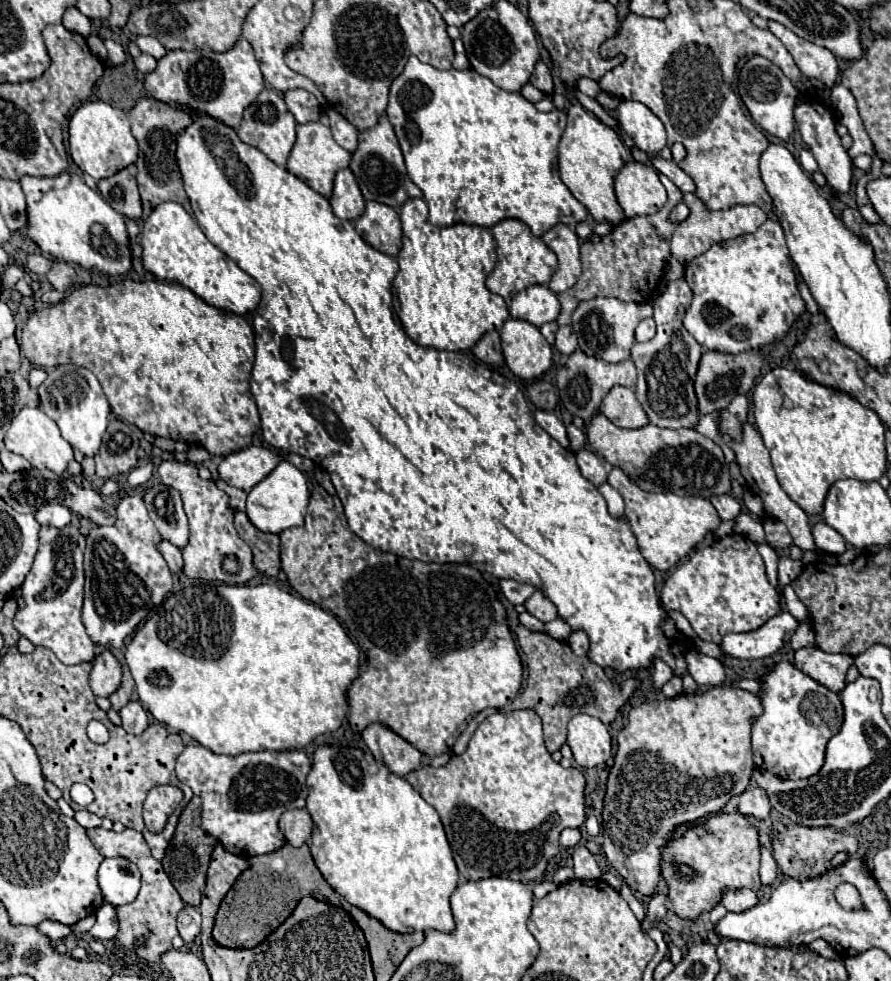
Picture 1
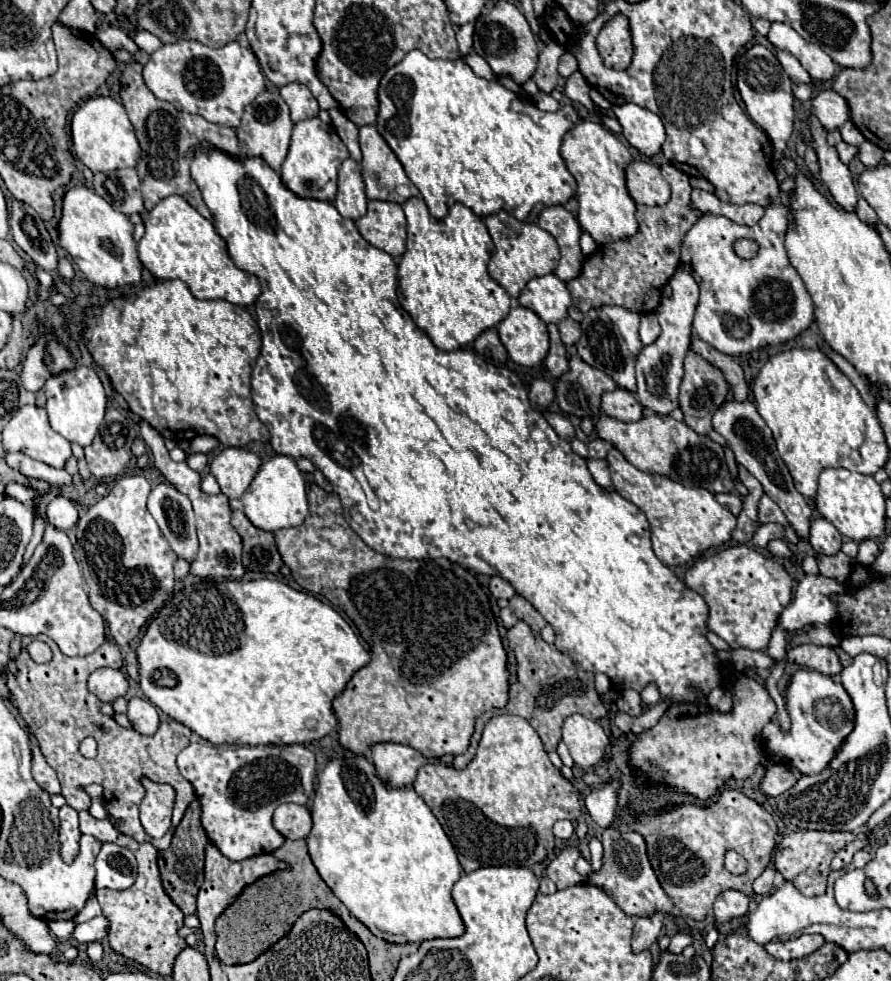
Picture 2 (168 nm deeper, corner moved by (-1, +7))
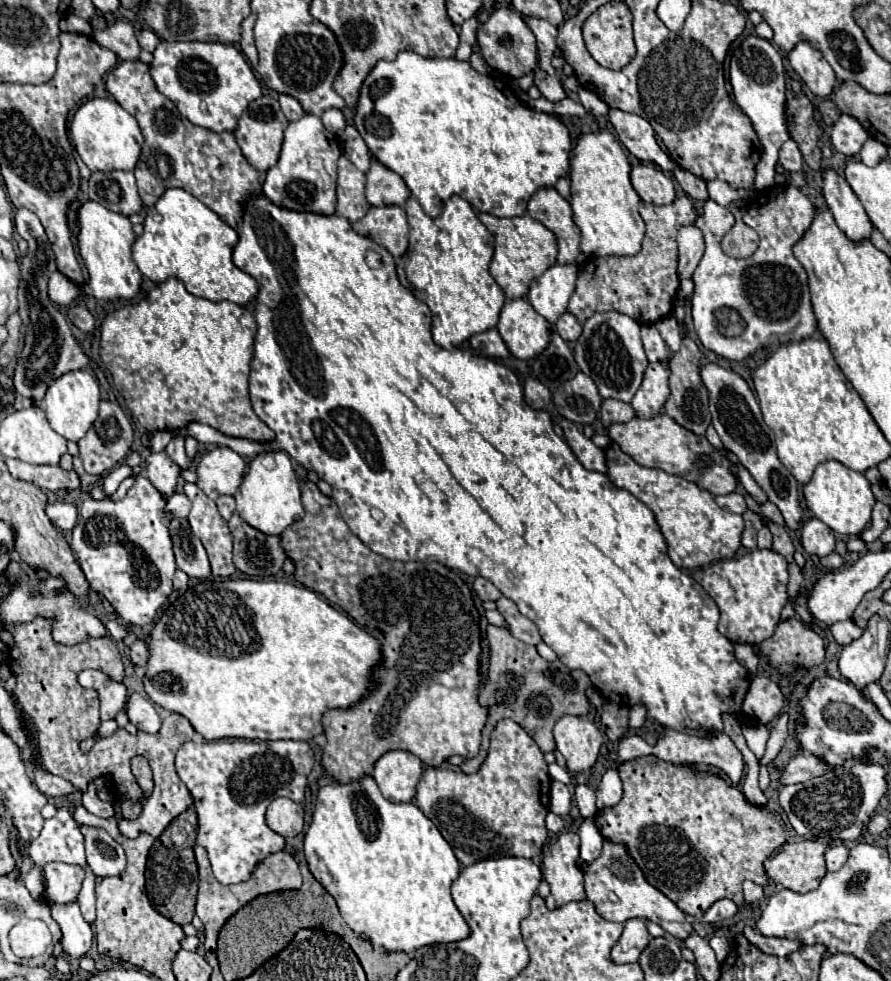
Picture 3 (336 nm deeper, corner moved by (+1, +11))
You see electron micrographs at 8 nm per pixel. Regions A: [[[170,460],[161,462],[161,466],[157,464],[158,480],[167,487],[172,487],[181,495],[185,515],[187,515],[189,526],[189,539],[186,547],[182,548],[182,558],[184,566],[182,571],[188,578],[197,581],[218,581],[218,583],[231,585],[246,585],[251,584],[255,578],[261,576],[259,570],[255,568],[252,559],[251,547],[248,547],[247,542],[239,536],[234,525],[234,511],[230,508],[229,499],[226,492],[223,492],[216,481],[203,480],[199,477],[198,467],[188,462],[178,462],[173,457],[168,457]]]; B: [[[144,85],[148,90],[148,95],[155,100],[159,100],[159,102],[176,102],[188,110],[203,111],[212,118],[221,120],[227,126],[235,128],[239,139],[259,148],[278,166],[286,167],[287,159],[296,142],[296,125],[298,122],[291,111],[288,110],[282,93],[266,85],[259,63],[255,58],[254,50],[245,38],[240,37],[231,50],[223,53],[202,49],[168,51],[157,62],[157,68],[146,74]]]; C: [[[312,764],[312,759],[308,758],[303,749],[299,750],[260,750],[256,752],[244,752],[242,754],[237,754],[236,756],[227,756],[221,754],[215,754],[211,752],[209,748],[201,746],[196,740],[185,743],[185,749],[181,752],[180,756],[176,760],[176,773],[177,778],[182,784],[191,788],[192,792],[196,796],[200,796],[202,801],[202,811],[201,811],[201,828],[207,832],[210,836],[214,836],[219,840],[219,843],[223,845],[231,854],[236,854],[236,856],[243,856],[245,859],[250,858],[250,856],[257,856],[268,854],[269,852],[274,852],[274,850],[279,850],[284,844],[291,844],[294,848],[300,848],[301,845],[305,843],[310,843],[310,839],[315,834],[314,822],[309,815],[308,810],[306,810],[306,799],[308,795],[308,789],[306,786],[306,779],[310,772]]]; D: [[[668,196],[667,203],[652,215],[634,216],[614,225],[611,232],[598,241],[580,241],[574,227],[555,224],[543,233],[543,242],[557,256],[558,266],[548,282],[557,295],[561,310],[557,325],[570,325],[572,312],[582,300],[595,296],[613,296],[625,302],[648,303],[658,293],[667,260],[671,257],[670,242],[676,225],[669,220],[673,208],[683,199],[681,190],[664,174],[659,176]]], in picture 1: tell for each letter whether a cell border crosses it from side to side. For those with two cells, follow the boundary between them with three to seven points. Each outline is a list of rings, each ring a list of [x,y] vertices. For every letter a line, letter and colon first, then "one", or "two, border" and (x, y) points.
A: one
B: two, border (266, 85), (242, 111), (237, 130)
C: two, border (305, 808), (287, 809), (280, 816), (277, 825), (286, 842)
D: two, border (581, 242), (579, 244), (581, 271), (576, 281), (557, 295)

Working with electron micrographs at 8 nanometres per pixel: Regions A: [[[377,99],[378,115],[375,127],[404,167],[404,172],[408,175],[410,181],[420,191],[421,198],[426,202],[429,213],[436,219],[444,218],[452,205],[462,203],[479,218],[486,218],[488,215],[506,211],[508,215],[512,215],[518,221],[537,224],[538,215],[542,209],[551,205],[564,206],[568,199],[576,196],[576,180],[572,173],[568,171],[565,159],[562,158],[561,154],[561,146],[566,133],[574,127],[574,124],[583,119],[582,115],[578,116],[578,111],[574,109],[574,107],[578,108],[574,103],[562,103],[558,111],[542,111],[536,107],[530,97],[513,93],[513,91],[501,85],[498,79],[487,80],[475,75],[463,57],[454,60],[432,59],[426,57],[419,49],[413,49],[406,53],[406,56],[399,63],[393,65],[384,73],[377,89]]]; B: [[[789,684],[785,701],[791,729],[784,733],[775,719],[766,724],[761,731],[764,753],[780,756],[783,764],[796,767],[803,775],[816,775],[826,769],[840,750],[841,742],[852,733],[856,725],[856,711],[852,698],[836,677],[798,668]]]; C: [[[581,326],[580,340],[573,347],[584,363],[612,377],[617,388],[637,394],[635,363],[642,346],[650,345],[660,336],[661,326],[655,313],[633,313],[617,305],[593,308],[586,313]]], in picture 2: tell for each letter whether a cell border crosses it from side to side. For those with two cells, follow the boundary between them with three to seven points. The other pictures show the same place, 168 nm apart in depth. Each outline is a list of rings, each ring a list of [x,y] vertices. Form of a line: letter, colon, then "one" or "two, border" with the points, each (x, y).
A: one
B: one
C: two, border (640, 314), (638, 336), (643, 345)

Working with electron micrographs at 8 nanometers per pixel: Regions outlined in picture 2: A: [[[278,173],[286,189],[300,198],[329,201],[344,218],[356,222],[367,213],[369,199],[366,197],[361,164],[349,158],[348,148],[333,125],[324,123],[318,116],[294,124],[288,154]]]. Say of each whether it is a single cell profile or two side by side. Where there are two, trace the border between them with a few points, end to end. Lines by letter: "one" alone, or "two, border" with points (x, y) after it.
A: two, border (349, 158), (337, 169), (336, 192), (333, 202)

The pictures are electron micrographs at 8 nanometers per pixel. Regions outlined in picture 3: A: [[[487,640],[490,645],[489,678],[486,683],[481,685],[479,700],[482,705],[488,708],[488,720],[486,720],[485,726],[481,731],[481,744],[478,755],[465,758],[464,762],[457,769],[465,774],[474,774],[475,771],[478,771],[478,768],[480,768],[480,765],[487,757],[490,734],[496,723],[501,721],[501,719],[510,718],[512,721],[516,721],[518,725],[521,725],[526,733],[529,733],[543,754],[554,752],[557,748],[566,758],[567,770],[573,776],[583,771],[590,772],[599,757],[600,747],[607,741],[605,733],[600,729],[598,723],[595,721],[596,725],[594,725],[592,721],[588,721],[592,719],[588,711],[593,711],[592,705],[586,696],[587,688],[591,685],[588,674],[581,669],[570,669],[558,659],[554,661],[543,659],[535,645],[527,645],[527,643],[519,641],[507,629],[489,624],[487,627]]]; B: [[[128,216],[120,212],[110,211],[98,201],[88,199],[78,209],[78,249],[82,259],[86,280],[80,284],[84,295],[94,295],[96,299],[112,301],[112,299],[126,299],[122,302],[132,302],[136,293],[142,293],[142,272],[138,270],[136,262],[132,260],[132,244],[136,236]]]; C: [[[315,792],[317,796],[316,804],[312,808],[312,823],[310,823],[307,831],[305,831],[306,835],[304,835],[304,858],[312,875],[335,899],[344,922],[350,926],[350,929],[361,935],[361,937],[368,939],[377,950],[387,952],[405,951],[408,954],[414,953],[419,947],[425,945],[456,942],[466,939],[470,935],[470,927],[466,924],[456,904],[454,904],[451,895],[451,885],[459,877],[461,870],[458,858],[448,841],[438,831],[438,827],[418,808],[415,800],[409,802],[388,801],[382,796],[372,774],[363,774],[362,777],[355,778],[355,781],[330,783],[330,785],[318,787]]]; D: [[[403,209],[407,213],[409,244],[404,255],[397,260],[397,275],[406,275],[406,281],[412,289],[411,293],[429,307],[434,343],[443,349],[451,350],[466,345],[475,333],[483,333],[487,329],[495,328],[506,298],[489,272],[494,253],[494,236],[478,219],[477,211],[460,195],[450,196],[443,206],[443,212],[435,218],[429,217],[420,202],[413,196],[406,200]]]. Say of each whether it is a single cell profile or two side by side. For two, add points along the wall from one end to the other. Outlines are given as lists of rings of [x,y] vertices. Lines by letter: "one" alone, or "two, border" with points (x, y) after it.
A: two, border (589, 717), (581, 717), (572, 713), (564, 714), (555, 723), (552, 730), (557, 747)
B: one
C: one
D: one

